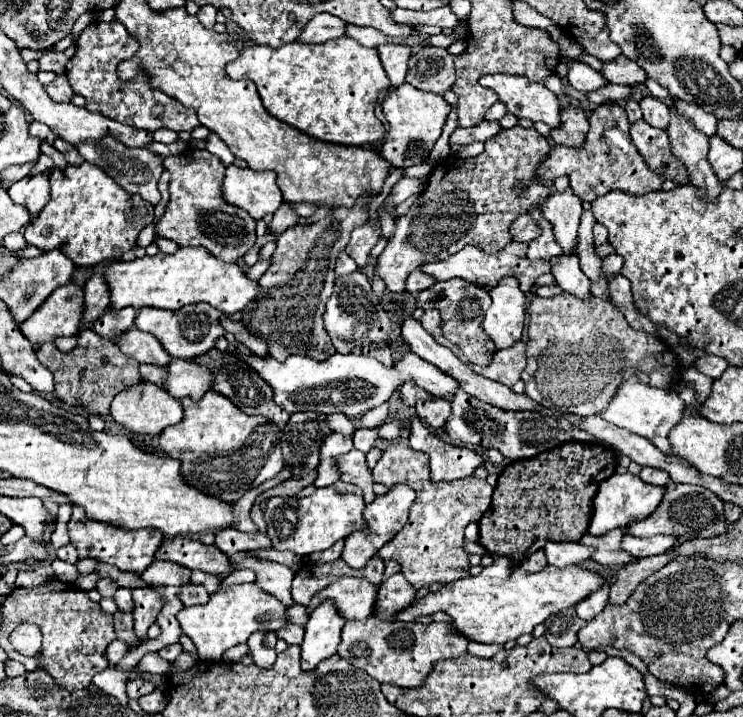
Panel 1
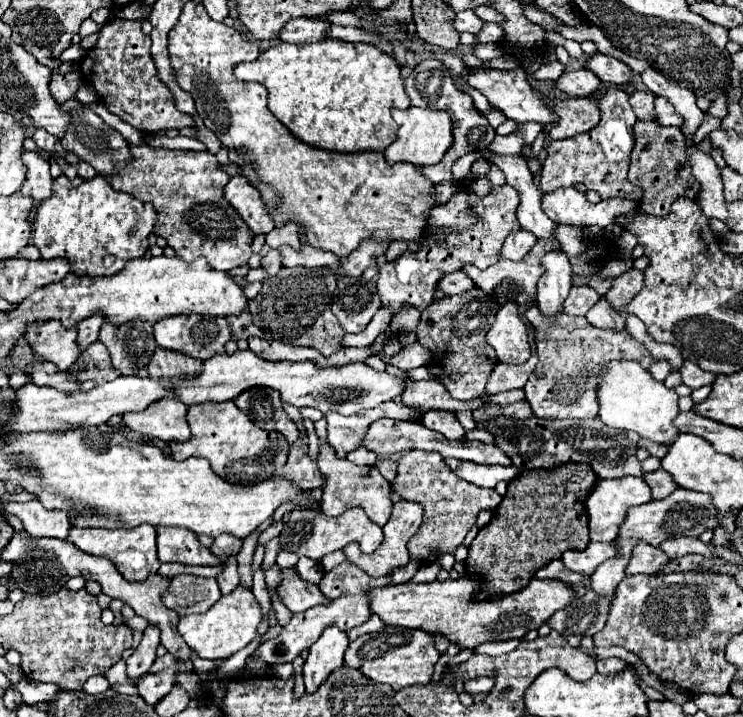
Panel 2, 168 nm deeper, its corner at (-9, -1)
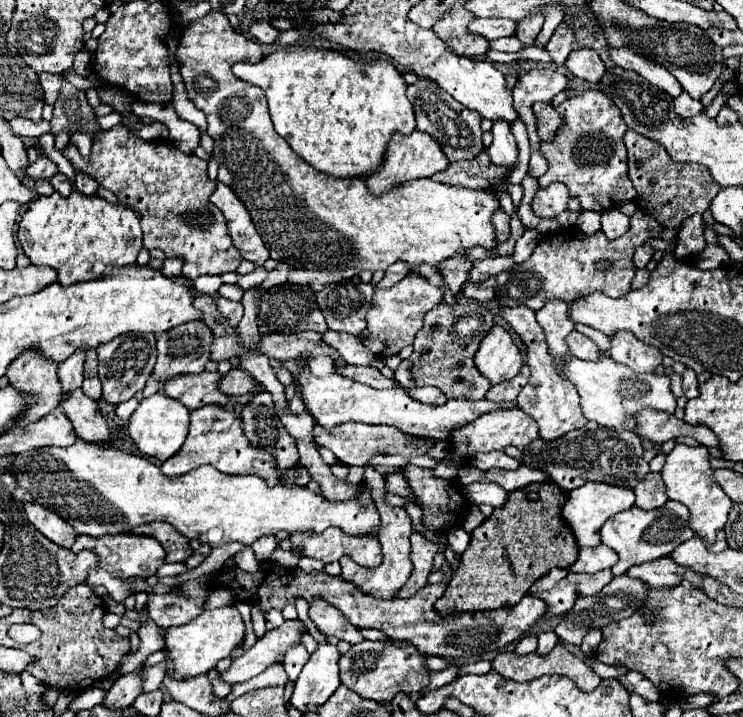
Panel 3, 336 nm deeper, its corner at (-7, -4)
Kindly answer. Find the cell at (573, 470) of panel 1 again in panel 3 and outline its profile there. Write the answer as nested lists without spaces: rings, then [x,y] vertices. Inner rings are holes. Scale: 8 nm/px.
[[[537,482],[509,492],[507,502],[495,508],[493,514],[485,518],[483,524],[471,532],[469,548],[463,552],[461,564],[447,584],[449,586],[447,592],[443,594],[443,598],[435,602],[437,612],[451,614],[451,612],[475,612],[475,610],[495,610],[503,606],[513,606],[529,592],[533,582],[545,576],[551,568],[555,566],[569,568],[579,556],[579,544],[575,540],[573,530],[561,516],[565,502],[567,492],[561,490],[555,482]]]

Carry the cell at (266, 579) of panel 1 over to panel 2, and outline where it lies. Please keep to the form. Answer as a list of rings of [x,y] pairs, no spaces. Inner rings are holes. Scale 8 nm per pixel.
[[[293,567],[283,569],[283,581],[281,581],[277,591],[279,591],[279,599],[287,605],[287,609],[291,613],[301,613],[301,611],[307,611],[307,609],[311,609],[315,605],[331,603],[321,593],[319,585],[303,581]]]

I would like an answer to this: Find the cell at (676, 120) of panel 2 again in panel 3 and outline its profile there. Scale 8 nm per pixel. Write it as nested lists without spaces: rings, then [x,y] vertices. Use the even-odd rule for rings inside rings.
[[[683,92],[679,98],[675,98],[673,106],[675,106],[675,114],[683,120],[687,120],[693,114],[699,114],[703,110],[703,104],[699,100],[693,100],[687,92]]]

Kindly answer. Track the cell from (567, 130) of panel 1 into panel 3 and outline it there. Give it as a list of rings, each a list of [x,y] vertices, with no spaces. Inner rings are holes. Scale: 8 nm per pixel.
[[[535,102],[533,112],[537,116],[537,132],[543,142],[549,142],[551,138],[555,138],[559,128],[565,124],[565,116],[551,104]]]

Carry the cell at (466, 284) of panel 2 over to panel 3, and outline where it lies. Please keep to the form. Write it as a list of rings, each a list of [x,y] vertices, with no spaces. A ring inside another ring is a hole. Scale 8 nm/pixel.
[[[489,278],[485,282],[469,282],[461,288],[461,294],[477,302],[487,302],[495,296],[495,278]]]

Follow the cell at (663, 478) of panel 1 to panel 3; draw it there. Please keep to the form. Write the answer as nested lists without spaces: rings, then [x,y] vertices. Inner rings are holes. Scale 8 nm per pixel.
[[[649,472],[635,488],[635,496],[637,496],[637,506],[645,508],[645,510],[653,510],[653,508],[661,508],[669,498],[665,492],[665,484],[661,474]]]

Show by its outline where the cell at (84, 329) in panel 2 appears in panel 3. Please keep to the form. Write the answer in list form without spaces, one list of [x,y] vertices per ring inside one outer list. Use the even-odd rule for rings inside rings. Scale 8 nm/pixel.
[[[77,350],[59,364],[59,380],[63,382],[63,396],[71,394],[75,388],[81,388],[85,354],[87,350]]]

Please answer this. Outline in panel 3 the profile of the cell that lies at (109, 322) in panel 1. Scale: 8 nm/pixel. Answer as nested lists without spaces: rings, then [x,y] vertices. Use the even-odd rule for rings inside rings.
[[[121,334],[111,342],[97,346],[97,354],[99,354],[99,378],[103,382],[103,398],[109,404],[125,402],[139,390],[143,390],[155,366],[157,360],[155,334]]]

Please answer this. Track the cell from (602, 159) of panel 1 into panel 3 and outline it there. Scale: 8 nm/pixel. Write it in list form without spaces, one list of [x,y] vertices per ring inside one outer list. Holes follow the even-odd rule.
[[[587,90],[579,96],[567,98],[561,106],[557,106],[561,114],[567,118],[567,124],[559,130],[557,138],[551,142],[541,142],[541,152],[549,162],[549,170],[539,178],[539,186],[547,188],[551,182],[563,182],[569,188],[571,196],[577,196],[583,210],[595,210],[605,212],[611,208],[611,204],[635,200],[635,188],[627,178],[627,150],[623,144],[623,134],[627,130],[627,124],[623,120],[621,110],[617,110],[615,102],[607,98],[599,90]]]

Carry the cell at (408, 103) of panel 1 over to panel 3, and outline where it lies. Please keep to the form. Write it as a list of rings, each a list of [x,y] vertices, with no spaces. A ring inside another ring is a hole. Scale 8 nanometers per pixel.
[[[413,130],[411,134],[393,134],[383,158],[383,164],[379,170],[375,170],[369,178],[367,178],[367,186],[371,190],[371,194],[383,194],[389,190],[389,186],[395,186],[399,182],[407,182],[407,180],[415,180],[415,178],[429,178],[435,172],[441,172],[449,166],[449,160],[445,158],[439,142],[431,136],[431,134],[423,134],[421,130]]]

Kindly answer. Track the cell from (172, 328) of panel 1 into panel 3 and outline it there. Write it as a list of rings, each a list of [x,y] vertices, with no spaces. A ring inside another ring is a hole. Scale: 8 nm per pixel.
[[[203,320],[197,322],[187,322],[181,324],[173,330],[167,330],[157,336],[157,364],[155,364],[155,374],[161,380],[167,380],[171,376],[177,376],[181,372],[185,374],[199,374],[205,370],[205,364],[211,360],[211,342],[213,342],[213,332],[209,326],[205,326]]]

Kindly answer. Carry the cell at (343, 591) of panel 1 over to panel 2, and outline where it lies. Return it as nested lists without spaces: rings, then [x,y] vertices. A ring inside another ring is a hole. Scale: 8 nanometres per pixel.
[[[365,593],[363,595],[343,595],[343,597],[335,599],[335,601],[331,601],[329,605],[315,605],[309,611],[295,613],[291,617],[291,621],[283,627],[283,631],[277,637],[273,637],[269,641],[263,641],[259,645],[259,649],[253,653],[253,657],[265,661],[267,665],[291,663],[301,651],[309,649],[319,639],[319,635],[323,633],[323,629],[335,625],[341,631],[349,631],[349,629],[365,623],[369,619],[369,615],[371,615],[371,611],[369,611],[369,597]]]

